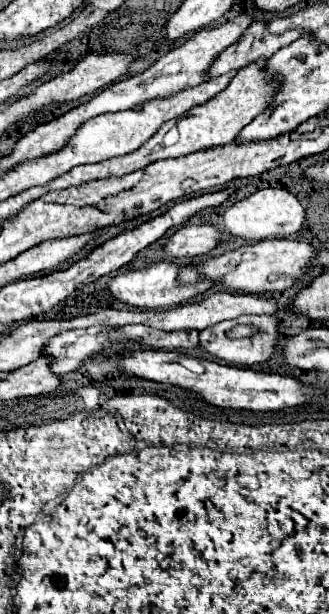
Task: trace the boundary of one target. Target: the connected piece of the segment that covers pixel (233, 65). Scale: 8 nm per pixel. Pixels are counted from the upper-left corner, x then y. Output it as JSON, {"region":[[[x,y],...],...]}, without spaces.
{"region":[[[254,21],[240,37],[240,41],[236,41],[234,45],[230,45],[228,49],[224,49],[216,61],[210,65],[206,79],[216,79],[232,69],[242,69],[248,67],[250,63],[256,63],[258,59],[268,59],[272,57],[278,49],[288,47],[292,41],[296,41],[302,33],[292,29],[286,31],[282,35],[270,35],[266,31],[266,23],[264,21]]]}

